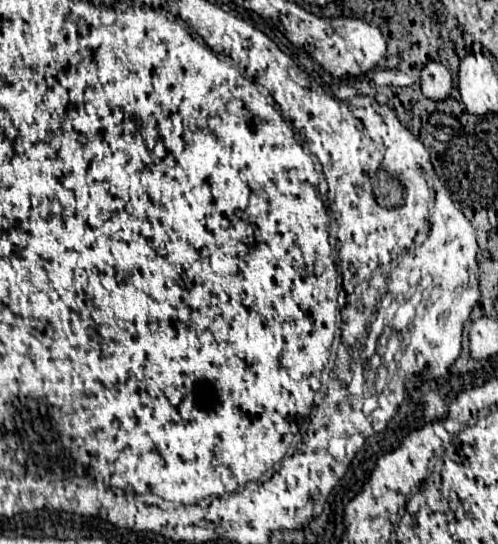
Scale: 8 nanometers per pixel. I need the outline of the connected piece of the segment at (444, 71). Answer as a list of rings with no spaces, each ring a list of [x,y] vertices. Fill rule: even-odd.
[[[428,62],[422,68],[422,94],[430,100],[444,100],[452,92],[452,76],[448,68],[440,62]]]

